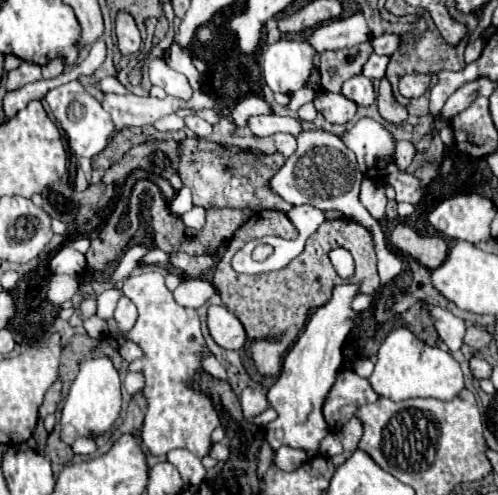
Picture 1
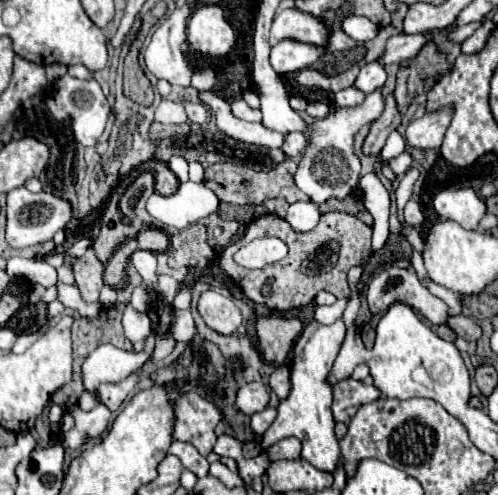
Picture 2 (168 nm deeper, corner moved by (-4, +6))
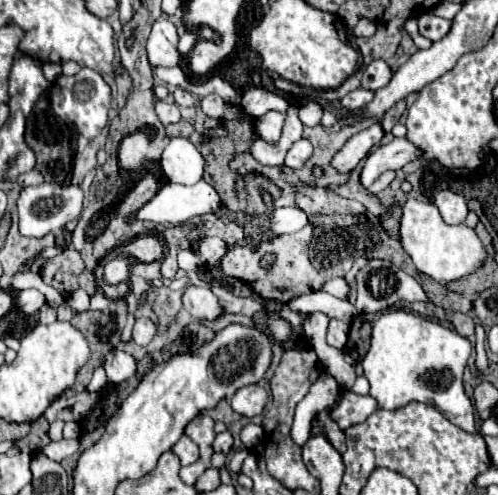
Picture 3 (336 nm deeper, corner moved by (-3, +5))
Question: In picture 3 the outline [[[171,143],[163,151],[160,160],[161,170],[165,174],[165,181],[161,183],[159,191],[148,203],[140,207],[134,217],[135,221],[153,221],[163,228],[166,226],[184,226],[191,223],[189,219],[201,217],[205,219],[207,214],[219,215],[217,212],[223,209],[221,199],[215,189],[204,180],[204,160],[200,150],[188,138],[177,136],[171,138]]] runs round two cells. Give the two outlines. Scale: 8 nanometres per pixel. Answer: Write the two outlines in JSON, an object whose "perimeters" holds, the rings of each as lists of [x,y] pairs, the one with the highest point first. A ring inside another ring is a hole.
{"perimeters":[[[[181,136],[170,141],[158,160],[165,181],[189,186],[204,178],[204,160],[197,146]]],[[[204,178],[189,186],[163,181],[155,197],[152,197],[148,203],[138,209],[134,219],[135,221],[143,219],[143,221],[159,223],[161,225],[157,226],[159,228],[184,226],[186,223],[191,223],[189,219],[193,219],[193,217],[201,217],[201,220],[203,220],[207,214],[219,215],[220,212],[217,212],[219,209],[223,209],[221,199],[215,189],[205,182]]]]}

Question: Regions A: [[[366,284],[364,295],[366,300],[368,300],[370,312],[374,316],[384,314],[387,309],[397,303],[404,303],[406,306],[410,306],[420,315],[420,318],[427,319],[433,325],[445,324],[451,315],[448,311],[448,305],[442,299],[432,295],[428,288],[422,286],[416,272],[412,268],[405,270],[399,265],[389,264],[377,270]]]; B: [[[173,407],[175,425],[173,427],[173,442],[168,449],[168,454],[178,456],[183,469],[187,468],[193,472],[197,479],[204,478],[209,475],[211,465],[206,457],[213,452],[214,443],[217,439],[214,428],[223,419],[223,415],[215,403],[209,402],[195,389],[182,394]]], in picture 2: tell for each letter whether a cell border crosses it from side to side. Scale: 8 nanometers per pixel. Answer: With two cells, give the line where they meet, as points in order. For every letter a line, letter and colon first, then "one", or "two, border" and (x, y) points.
A: one
B: two, border (173, 439), (188, 441), (205, 457)

